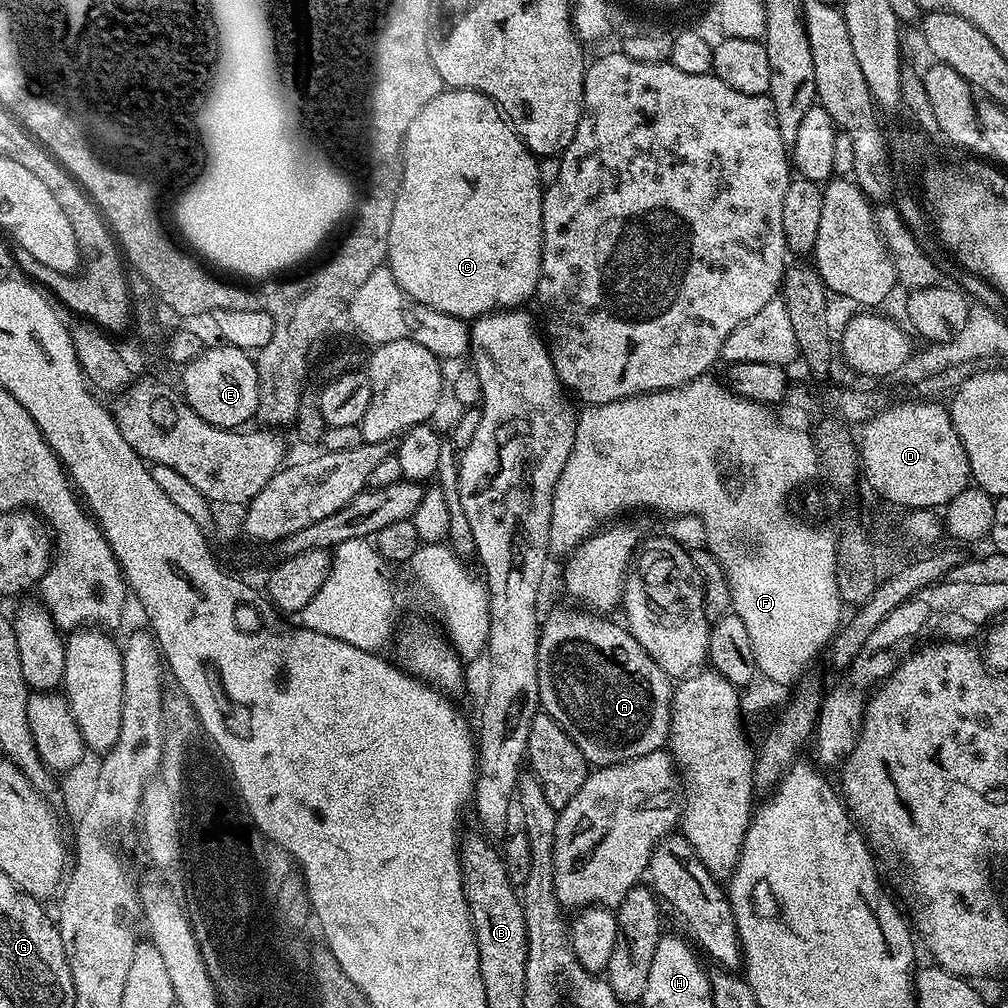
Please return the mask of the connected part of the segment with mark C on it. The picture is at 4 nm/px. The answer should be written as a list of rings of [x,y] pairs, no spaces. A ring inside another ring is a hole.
[[[448,88],[437,94],[432,101],[426,102],[422,110],[410,122],[410,130],[404,133],[404,177],[400,180],[400,193],[394,202],[394,218],[390,218],[390,238],[388,239],[388,258],[386,267],[394,274],[398,286],[407,296],[438,310],[442,314],[457,316],[469,322],[488,315],[489,312],[516,310],[536,295],[542,266],[542,202],[544,188],[538,178],[538,160],[525,144],[520,141],[516,129],[508,123],[500,107],[486,94]]]

